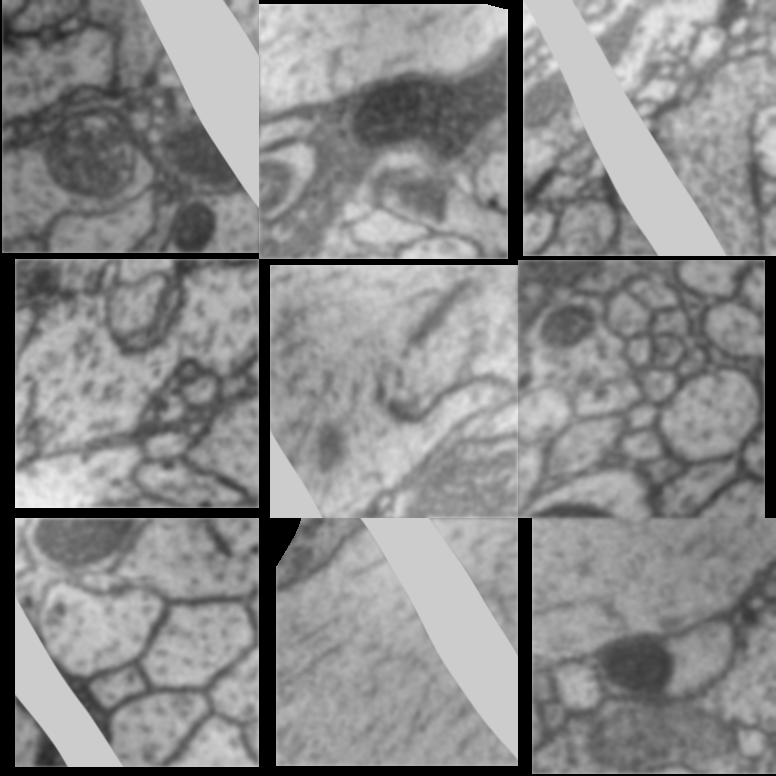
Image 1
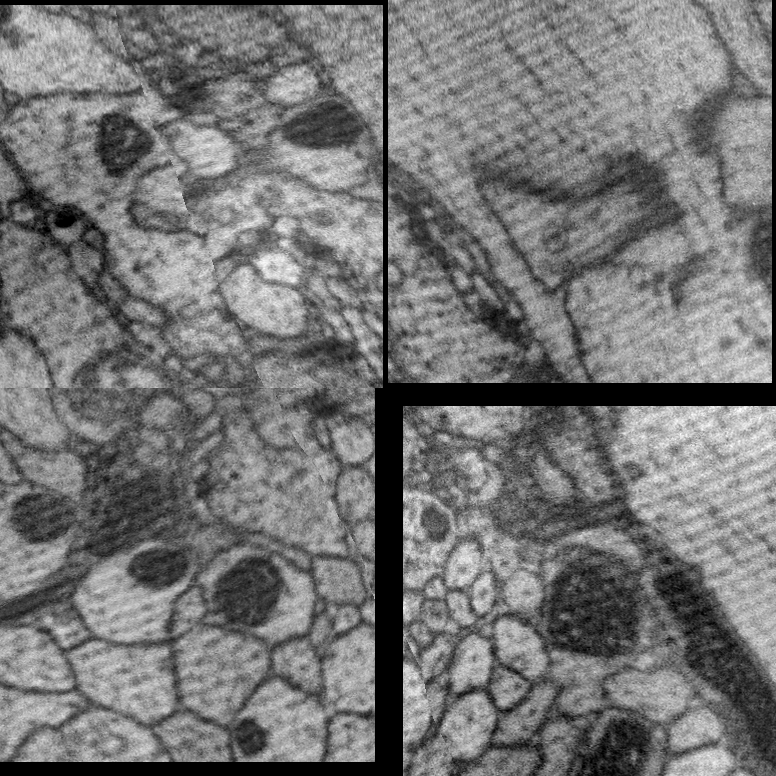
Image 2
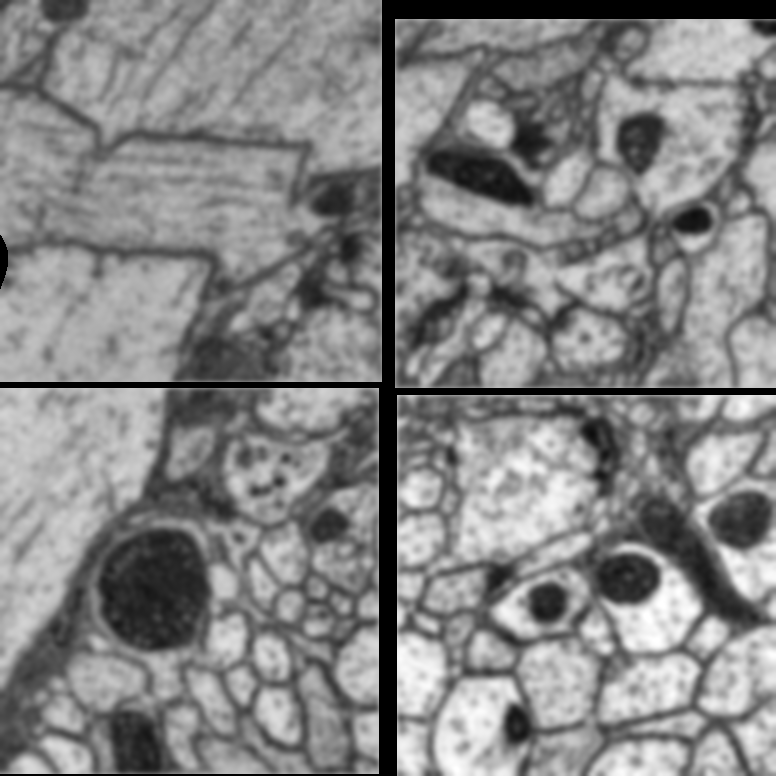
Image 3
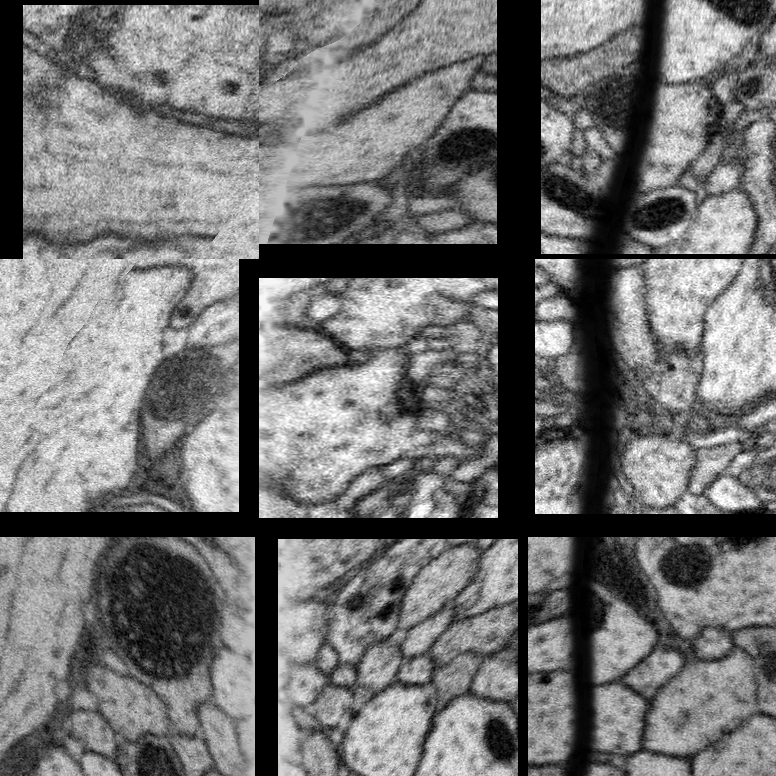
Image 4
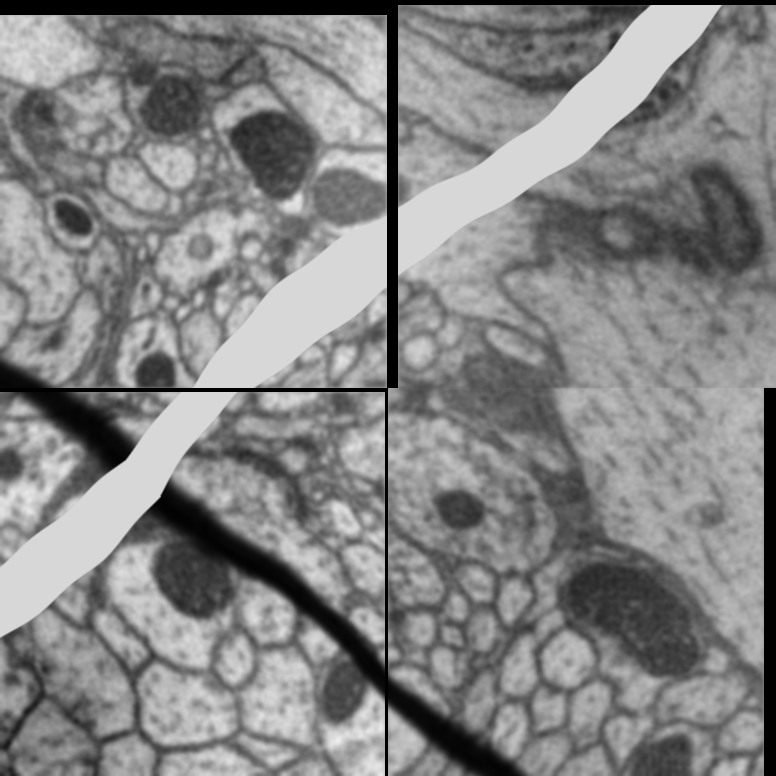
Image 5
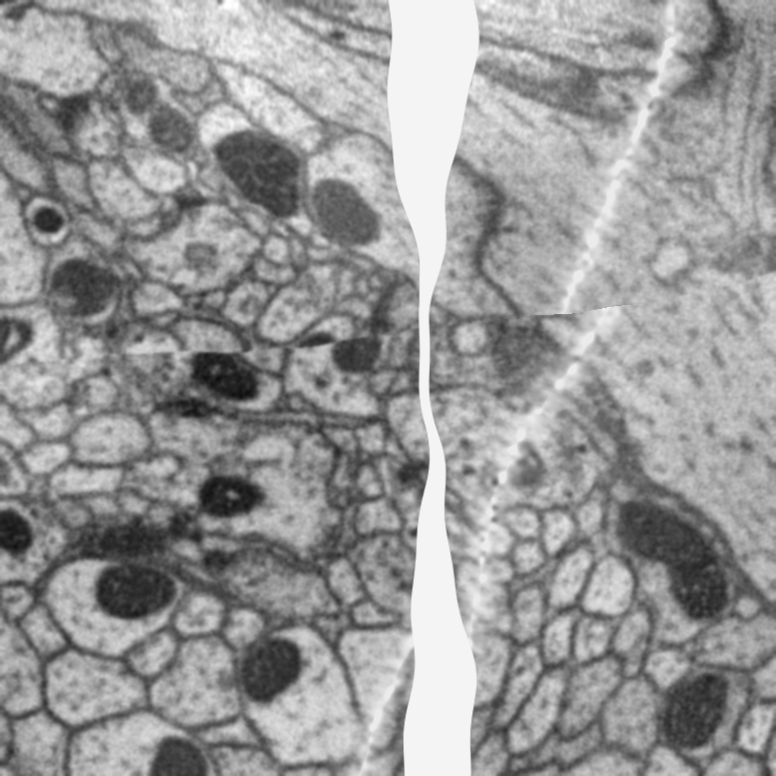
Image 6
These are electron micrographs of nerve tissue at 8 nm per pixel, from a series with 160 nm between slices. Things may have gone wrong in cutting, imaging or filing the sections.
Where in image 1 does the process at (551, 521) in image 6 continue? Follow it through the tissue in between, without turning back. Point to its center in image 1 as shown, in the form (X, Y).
(657, 293)

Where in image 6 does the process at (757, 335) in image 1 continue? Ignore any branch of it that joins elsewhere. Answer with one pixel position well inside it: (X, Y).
(572, 575)

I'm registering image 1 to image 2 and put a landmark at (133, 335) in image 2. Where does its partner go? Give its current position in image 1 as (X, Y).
(40, 132)

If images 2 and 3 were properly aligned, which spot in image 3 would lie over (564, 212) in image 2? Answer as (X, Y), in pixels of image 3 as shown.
(190, 217)

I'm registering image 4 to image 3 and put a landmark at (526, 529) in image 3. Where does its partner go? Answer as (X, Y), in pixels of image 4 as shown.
(555, 567)

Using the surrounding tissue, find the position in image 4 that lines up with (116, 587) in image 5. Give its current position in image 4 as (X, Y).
(653, 630)

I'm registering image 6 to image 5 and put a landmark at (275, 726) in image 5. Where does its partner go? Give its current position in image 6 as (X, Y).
(195, 706)

